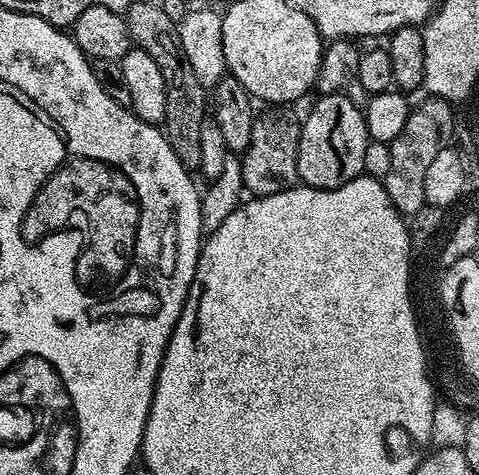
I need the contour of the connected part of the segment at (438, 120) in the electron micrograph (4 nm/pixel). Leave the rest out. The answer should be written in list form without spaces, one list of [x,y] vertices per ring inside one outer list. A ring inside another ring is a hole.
[[[426,97],[426,102],[421,102],[410,109],[407,124],[403,124],[403,132],[395,136],[395,140],[387,143],[389,150],[389,167],[383,173],[385,191],[395,204],[395,208],[402,216],[412,216],[419,212],[426,204],[423,184],[427,177],[427,168],[439,152],[454,141],[455,106],[444,98]]]

